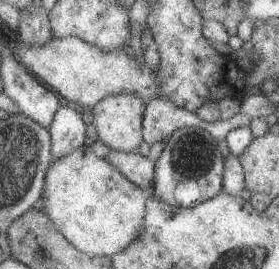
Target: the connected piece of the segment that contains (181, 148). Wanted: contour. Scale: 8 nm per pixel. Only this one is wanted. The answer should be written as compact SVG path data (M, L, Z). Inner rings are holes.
M182 127L175 130L164 141L160 157L153 161L154 197L174 208L192 208L213 199L222 190L223 183L223 159L218 151L220 142L202 129Z

